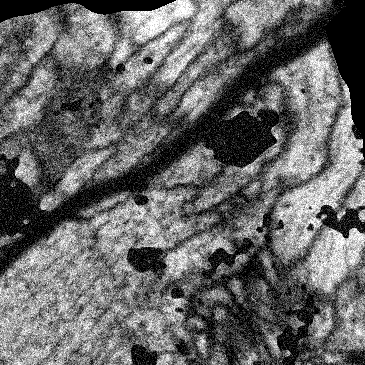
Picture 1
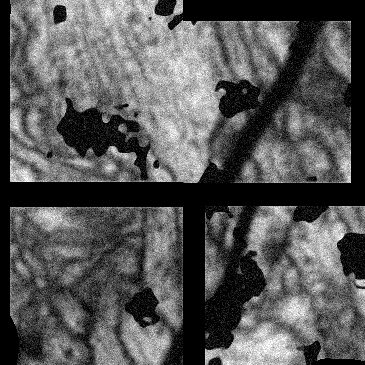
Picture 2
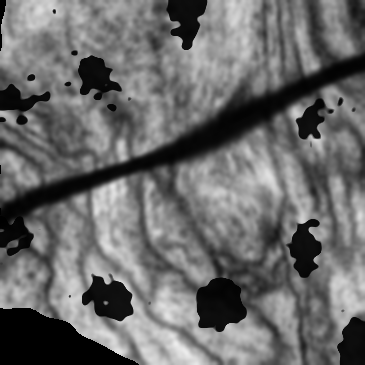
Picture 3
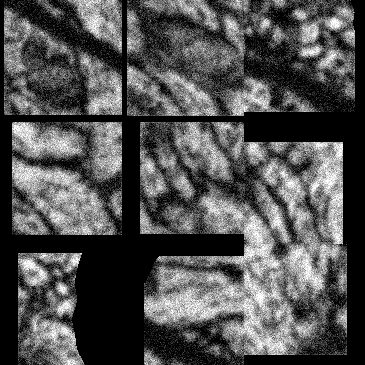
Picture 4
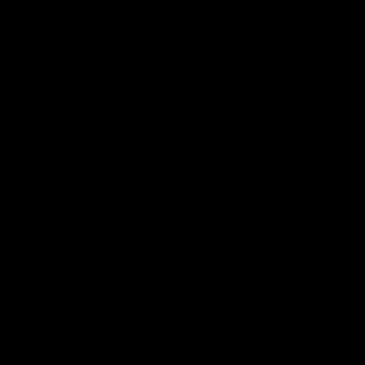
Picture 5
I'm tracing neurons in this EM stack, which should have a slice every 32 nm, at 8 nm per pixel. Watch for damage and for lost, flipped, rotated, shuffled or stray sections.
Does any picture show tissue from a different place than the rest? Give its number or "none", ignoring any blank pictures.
none

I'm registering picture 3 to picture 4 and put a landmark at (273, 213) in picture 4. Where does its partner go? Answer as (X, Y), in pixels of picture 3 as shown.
(287, 25)

